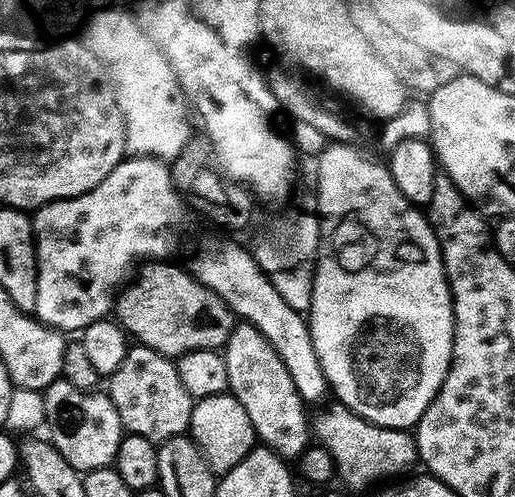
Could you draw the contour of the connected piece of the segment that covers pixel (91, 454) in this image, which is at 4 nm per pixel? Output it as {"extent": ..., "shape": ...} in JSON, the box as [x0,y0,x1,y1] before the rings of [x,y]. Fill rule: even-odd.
{"extent":[42,374,126,468],"shape":[[[57,374],[42,389],[43,427],[48,428],[48,436],[57,454],[72,468],[96,468],[104,463],[107,465],[126,431],[112,395],[104,393],[103,396],[98,389],[92,387],[76,384],[70,378]]]}

